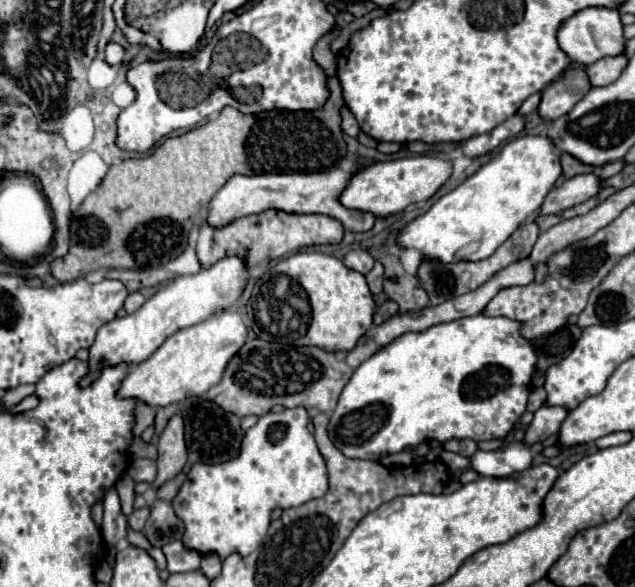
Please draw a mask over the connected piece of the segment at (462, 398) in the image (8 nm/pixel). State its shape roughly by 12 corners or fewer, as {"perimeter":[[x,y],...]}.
{"perimeter":[[507,317],[405,333],[345,385],[353,459],[503,439],[537,353]]}

